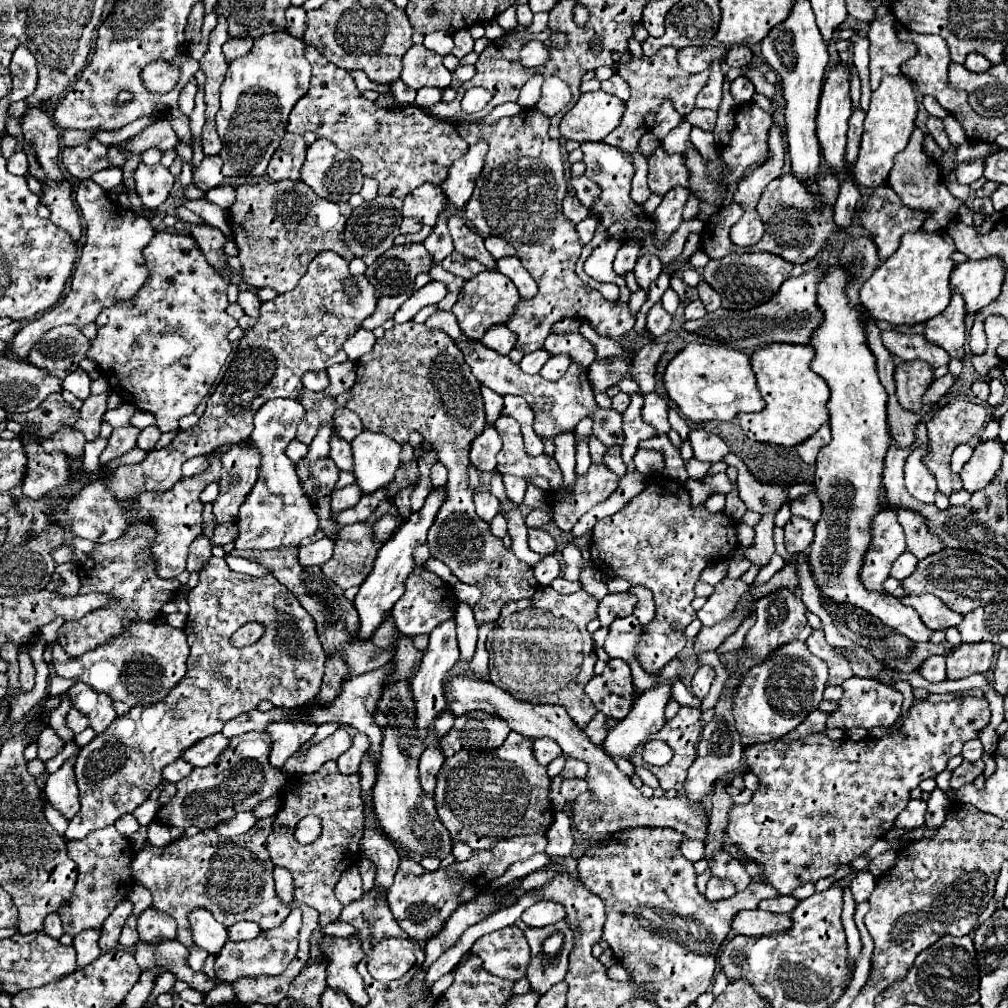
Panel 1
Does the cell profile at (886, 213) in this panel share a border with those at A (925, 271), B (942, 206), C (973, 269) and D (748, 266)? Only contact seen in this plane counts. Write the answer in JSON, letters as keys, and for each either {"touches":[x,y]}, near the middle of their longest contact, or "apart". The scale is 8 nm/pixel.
{"A":{"touches":[899,244]},"B":{"touches":[908,206]},"C":"apart","D":"apart"}

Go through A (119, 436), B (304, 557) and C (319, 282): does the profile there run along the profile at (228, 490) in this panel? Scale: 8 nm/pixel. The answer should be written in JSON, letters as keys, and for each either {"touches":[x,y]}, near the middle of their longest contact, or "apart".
{"A":"apart","B":"apart","C":{"touches":[241,443]}}

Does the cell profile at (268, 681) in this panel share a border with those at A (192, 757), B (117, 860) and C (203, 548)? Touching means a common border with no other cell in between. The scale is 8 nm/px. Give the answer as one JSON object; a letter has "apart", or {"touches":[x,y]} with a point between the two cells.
{"A":{"touches":[200,741]},"B":{"touches":[90,832]},"C":{"touches":[205,563]}}

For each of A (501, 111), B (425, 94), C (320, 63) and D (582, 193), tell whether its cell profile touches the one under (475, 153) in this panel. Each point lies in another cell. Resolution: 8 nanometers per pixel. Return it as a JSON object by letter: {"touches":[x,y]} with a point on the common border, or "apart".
{"A":"apart","B":"apart","C":{"touches":[451,165]},"D":"apart"}

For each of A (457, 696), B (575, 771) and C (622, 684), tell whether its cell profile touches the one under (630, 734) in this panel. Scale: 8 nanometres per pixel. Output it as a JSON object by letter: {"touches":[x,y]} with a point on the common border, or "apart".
{"A":{"touches":[606,754]},"B":"apart","C":{"touches":[628,712]}}

